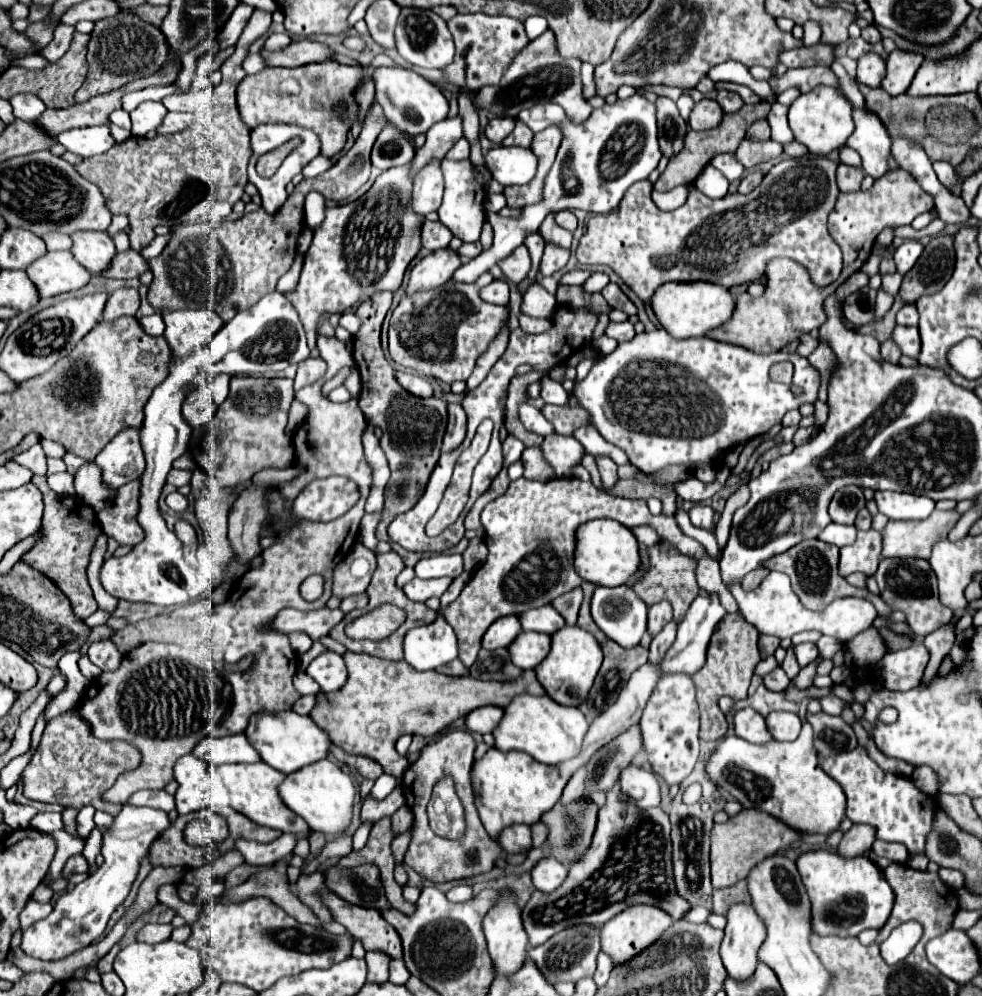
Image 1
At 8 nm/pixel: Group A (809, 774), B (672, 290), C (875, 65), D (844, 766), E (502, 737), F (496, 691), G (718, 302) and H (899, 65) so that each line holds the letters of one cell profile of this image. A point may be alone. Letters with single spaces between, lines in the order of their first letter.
A
B G
C
D
E
F
H

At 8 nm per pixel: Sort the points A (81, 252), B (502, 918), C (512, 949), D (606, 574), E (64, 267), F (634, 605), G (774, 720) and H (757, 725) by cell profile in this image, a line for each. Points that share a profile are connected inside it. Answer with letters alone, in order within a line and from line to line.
A
B C
D
E
F
G
H

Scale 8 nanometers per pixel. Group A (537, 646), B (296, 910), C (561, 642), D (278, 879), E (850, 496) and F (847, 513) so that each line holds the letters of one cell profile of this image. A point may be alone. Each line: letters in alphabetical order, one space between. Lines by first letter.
A
B D
C
E F

